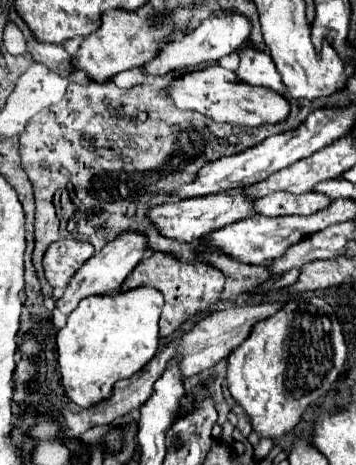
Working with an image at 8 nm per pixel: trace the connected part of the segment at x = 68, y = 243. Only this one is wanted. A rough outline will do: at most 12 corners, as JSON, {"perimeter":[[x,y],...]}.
{"perimeter":[[58,240],[44,254],[46,280],[66,288],[94,254],[86,242]]}

